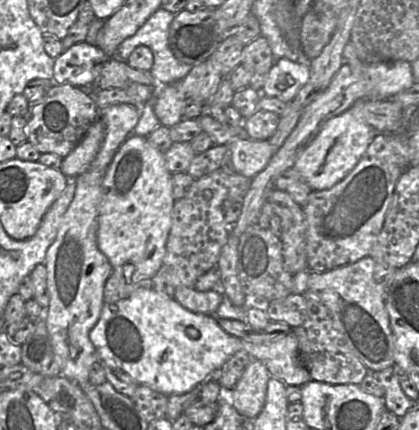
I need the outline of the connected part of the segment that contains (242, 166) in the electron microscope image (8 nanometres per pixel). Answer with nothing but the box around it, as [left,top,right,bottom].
[229,139,275,178]

